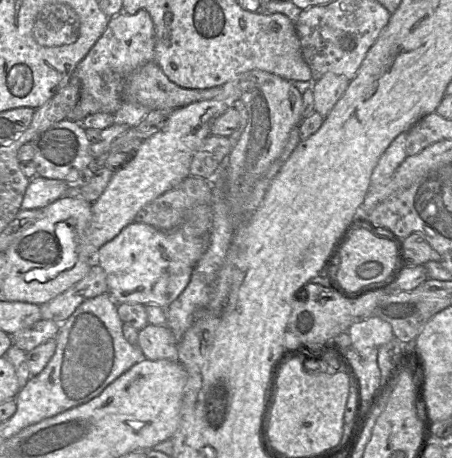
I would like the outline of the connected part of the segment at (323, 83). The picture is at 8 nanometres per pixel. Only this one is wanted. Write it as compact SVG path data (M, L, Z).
M325 73L312 85L315 111L326 117L342 97L350 81L343 75Z

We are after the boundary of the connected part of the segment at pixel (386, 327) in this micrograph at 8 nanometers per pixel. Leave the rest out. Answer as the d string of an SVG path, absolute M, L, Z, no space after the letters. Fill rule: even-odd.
M377 316L353 323L347 330L352 347L358 352L369 352L394 338L391 325Z

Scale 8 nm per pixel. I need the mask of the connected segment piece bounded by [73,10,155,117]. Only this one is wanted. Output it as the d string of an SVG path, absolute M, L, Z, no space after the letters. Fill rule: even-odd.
M139 10L134 15L121 12L109 17L105 31L73 73L80 81L79 101L85 117L97 113L114 114L125 102L123 89L127 78L154 58L155 26L146 10Z

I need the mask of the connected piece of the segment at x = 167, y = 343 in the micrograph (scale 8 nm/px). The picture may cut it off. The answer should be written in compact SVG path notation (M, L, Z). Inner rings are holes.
M150 323L138 332L138 346L147 360L178 361L178 340L166 326Z

